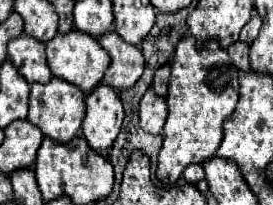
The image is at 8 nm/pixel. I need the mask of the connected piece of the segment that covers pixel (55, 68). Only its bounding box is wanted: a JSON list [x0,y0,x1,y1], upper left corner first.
[46,29,110,95]

